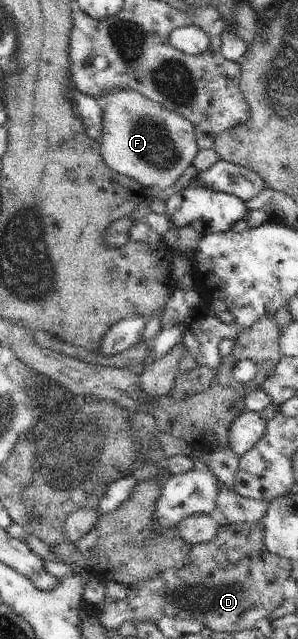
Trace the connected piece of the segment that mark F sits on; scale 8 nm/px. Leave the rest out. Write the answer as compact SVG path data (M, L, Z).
M111 89L104 94L104 97L107 103L102 107L103 134L99 142L105 164L119 174L134 178L152 195L173 186L199 152L195 125L174 110L169 110L161 103L149 100L133 89Z

